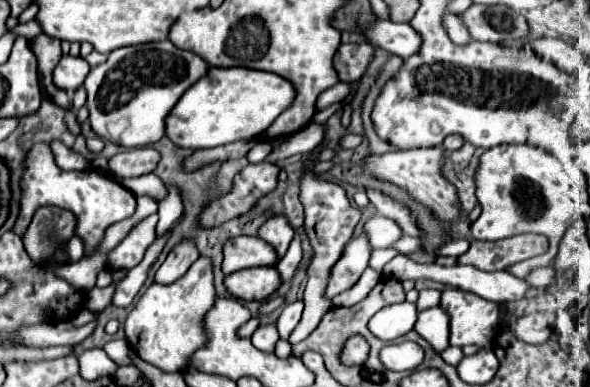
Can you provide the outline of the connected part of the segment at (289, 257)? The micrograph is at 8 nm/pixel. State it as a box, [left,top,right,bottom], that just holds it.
[275,235,303,283]

